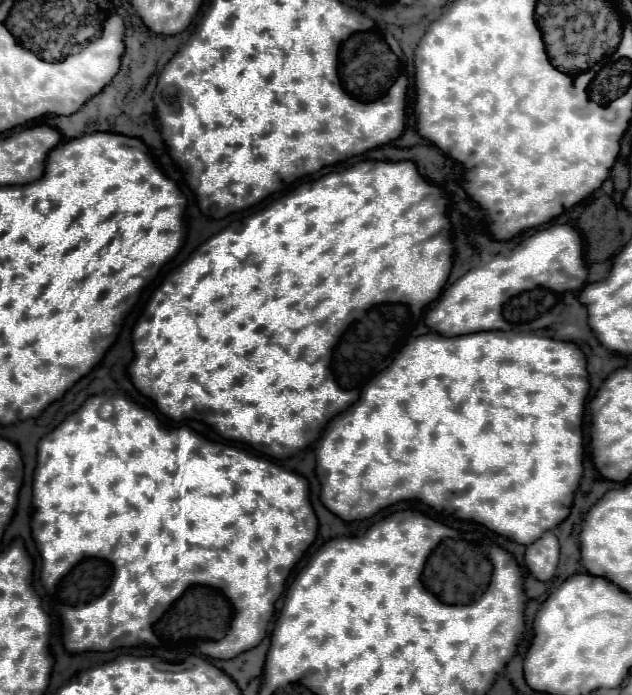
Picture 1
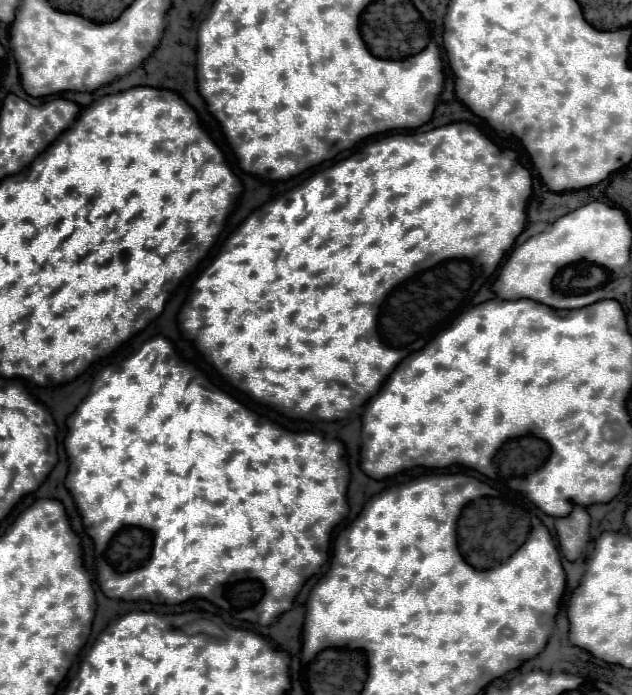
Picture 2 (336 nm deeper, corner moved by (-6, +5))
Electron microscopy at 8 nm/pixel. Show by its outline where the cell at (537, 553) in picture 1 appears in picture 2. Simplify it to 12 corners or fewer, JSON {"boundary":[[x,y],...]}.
{"boundary":[[576,507],[556,519],[556,535],[566,559],[576,561],[588,541],[590,515]]}

